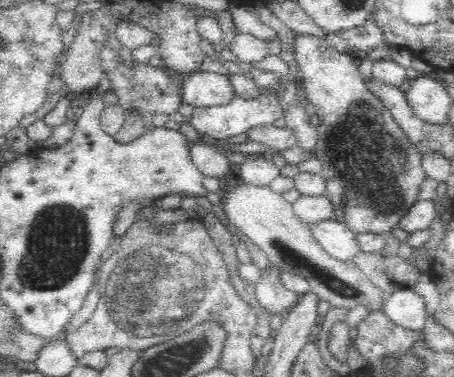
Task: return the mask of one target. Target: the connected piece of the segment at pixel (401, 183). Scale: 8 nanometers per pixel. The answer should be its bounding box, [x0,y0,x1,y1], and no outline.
[293,34,426,234]

